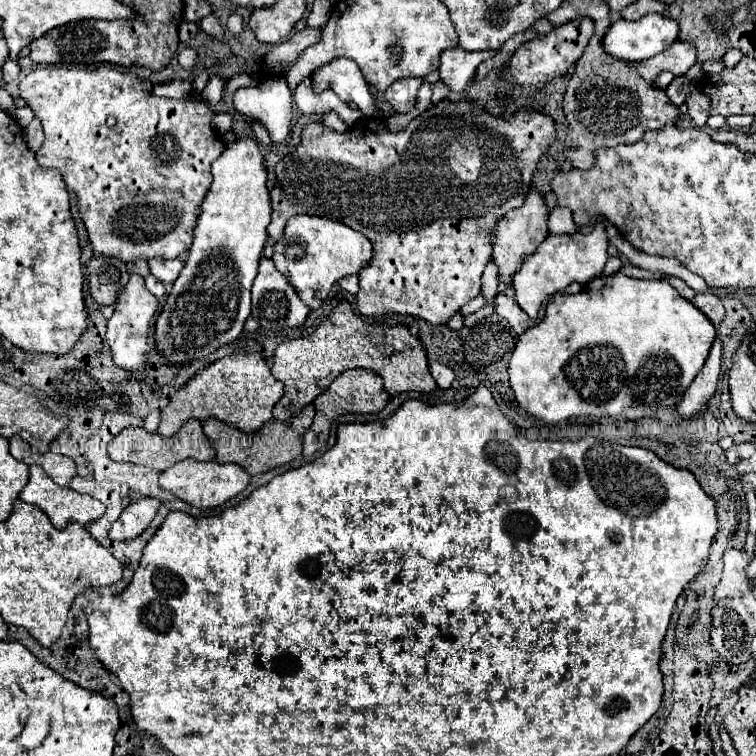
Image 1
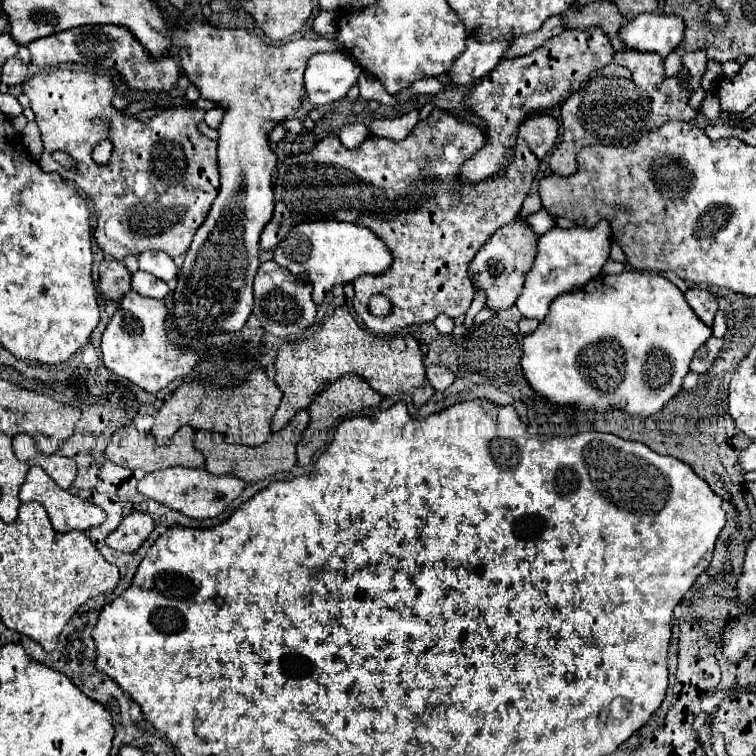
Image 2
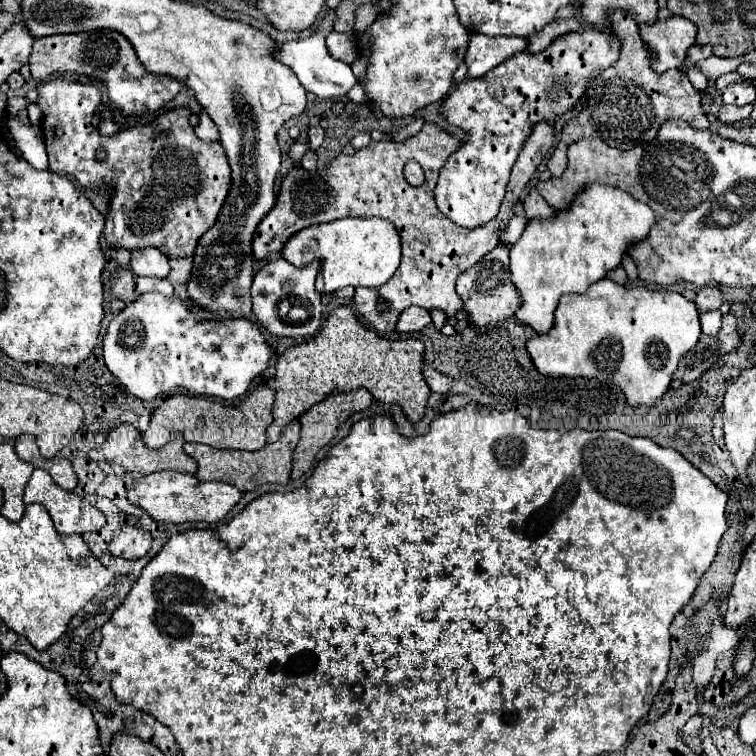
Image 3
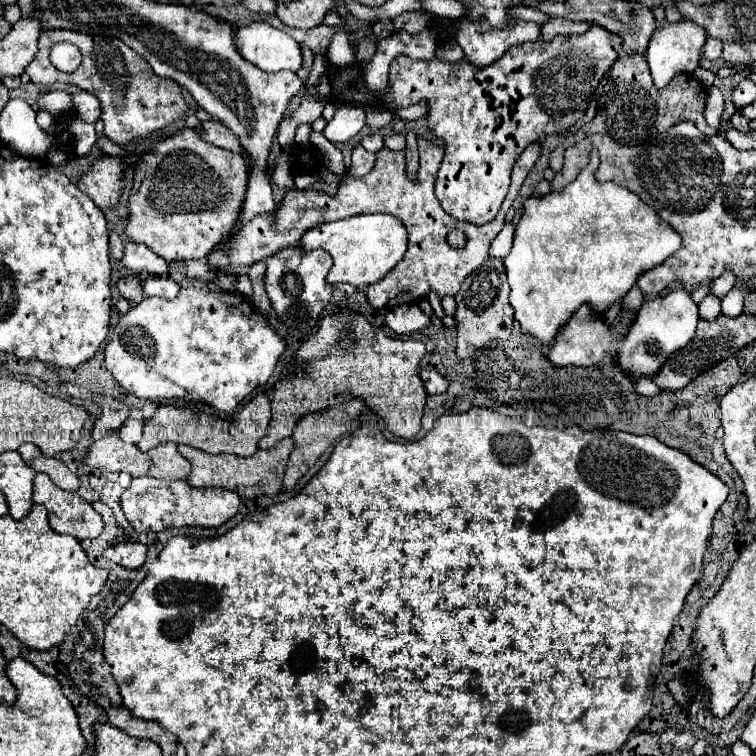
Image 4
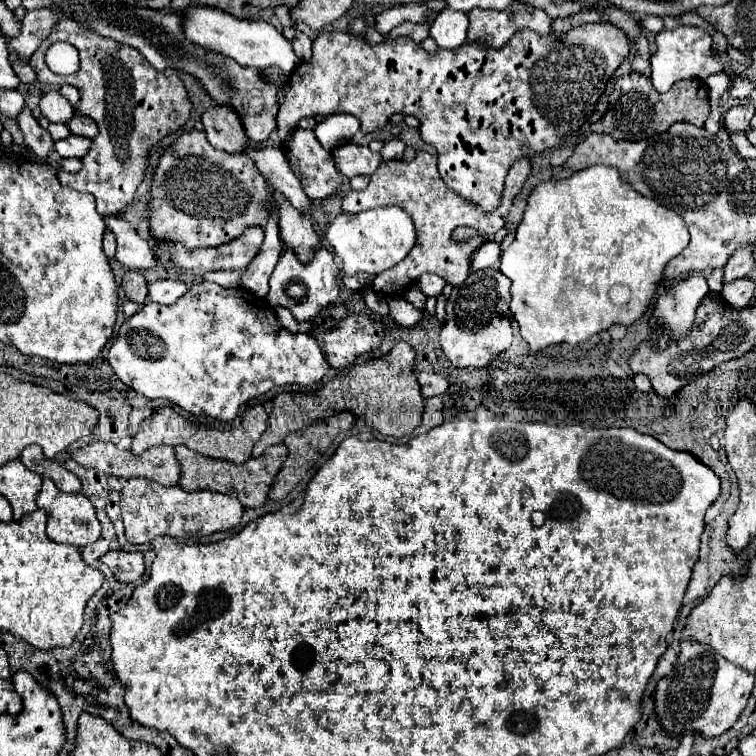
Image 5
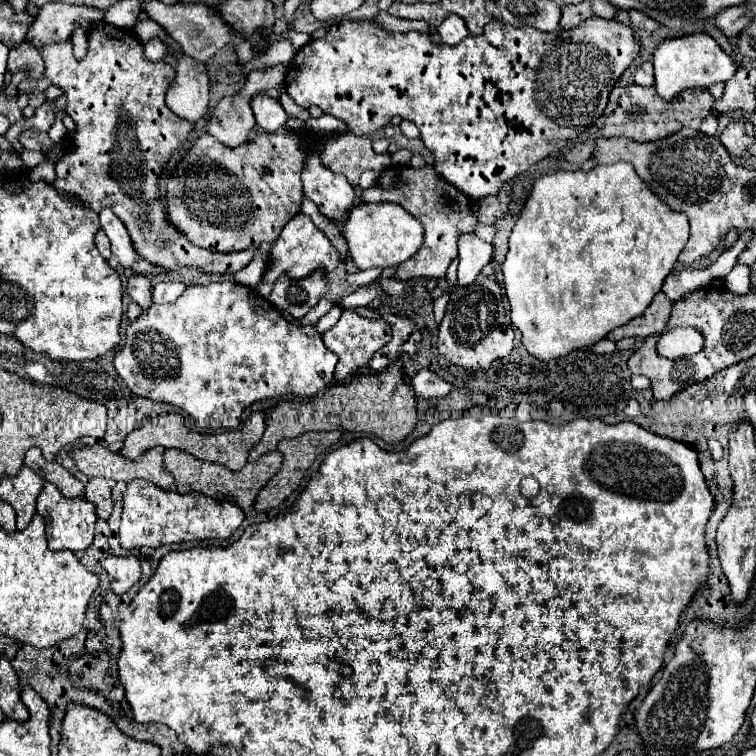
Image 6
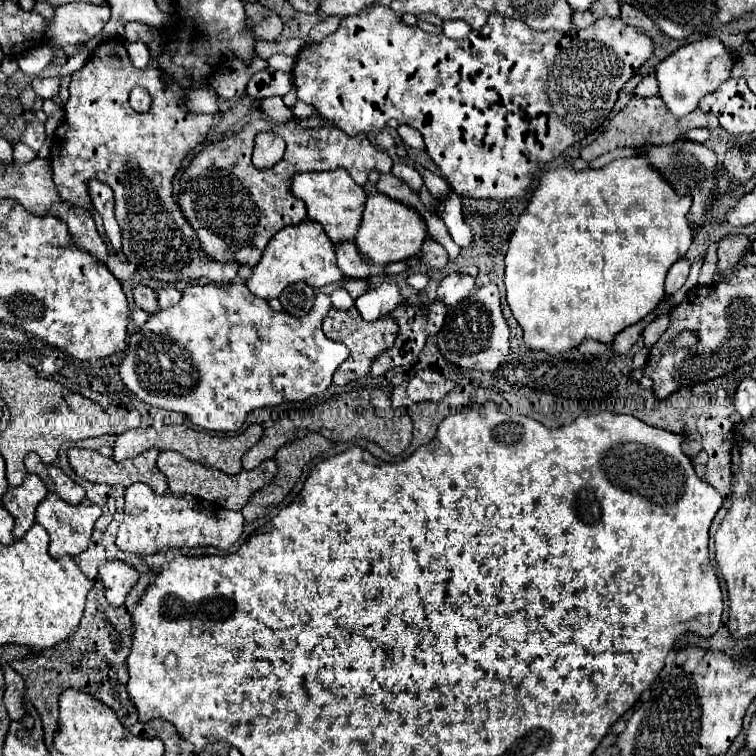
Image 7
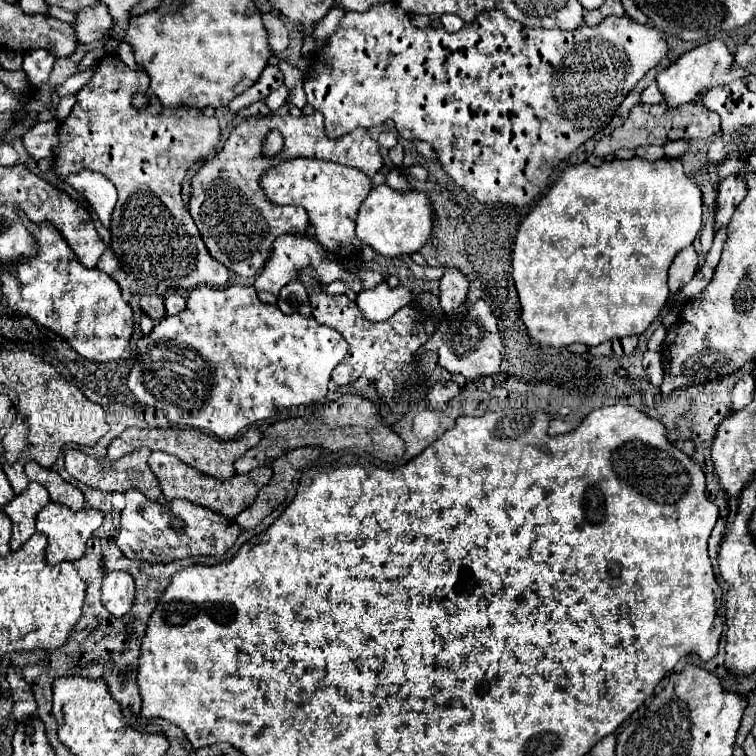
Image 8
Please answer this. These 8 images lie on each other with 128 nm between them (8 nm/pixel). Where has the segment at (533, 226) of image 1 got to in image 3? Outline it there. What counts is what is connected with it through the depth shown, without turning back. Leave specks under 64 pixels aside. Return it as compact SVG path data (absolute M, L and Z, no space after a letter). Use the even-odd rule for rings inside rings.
M500 244L496 250L486 254L476 266L466 270L458 282L456 290L464 302L464 312L470 318L470 324L476 328L484 328L488 324L506 322L510 320L518 310L518 292L514 284L510 282L510 268L508 268L508 246Z

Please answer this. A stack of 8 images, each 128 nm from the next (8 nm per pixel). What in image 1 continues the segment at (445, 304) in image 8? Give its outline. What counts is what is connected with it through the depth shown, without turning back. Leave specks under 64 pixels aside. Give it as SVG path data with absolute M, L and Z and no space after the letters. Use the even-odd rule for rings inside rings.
M552 208L548 214L548 232L550 234L572 234L576 232L576 224L572 220L572 212L568 208Z

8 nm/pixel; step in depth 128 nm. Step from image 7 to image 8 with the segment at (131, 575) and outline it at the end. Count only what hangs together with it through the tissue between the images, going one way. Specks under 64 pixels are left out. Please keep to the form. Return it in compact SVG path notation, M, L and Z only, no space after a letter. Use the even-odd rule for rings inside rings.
M108 572L102 582L102 606L116 618L128 614L134 604L134 580L126 572Z

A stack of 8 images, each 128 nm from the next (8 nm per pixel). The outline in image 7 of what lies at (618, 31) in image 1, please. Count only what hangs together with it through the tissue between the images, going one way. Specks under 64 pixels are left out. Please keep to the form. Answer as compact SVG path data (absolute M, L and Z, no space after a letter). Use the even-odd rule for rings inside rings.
M704 38L698 42L692 42L688 46L678 48L672 52L666 60L662 60L656 68L656 78L660 84L660 98L666 102L672 114L684 116L696 110L698 100L710 92L714 92L724 80L728 80L730 70L732 70L734 58L732 54L724 48L720 38Z

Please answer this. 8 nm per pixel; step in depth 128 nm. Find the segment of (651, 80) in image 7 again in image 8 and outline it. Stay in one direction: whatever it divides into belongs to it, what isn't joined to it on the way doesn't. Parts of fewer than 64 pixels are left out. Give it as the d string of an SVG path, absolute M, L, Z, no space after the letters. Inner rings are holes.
M650 84L644 92L642 92L642 102L646 102L646 104L660 104L664 98L662 98L662 94L660 94L660 90L658 90L658 86L656 84Z

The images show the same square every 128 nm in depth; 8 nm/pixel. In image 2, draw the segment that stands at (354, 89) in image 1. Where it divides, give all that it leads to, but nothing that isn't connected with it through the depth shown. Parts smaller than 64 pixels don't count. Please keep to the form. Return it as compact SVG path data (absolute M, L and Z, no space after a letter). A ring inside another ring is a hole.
M314 54L306 62L304 88L312 106L342 100L362 72L360 64L348 54Z

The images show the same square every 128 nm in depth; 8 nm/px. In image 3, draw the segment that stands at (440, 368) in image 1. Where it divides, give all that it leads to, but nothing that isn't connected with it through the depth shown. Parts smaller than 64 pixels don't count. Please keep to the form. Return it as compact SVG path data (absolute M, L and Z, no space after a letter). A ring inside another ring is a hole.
M424 368L424 380L430 386L430 390L438 392L438 394L446 394L452 388L452 378L440 374L434 368Z

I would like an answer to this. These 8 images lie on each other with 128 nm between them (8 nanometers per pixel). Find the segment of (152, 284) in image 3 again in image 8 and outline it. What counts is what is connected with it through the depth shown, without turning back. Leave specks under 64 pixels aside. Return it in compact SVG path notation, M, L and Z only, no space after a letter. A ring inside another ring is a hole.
M172 294L172 296L168 296L168 298L164 300L164 304L166 304L166 314L168 314L168 316L176 316L176 314L180 314L180 312L184 310L186 300L184 300L182 296Z

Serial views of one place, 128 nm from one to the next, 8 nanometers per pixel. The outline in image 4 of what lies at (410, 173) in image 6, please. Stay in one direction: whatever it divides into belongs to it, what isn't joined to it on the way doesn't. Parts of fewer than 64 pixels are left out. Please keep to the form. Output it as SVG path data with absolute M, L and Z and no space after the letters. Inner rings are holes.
M418 138L418 146L420 146L420 168L418 168L418 174L414 180L410 180L406 176L404 152L392 152L388 148L382 148L378 152L376 166L362 178L344 176L336 196L328 196L322 192L290 190L284 196L282 206L276 210L276 228L274 228L274 220L270 214L260 214L260 216L252 218L248 224L244 224L240 230L236 230L236 234L232 234L232 238L228 238L228 246L224 246L224 250L220 250L220 246L216 246L208 254L208 266L214 270L222 270L226 266L232 266L232 268L234 266L252 266L254 262L266 260L280 248L296 244L302 238L302 234L316 224L332 222L332 220L340 220L340 218L348 218L348 216L356 216L356 214L388 212L388 214L398 216L404 222L404 226L408 230L408 250L402 260L392 269L392 274L388 274L388 278L368 286L368 292L366 292L368 304L374 310L382 310L382 308L390 310L400 304L416 304L430 290L438 292L438 296L446 296L446 294L454 296L460 290L460 284L464 282L464 278L470 272L474 272L488 258L490 244L496 238L496 234L502 230L506 212L512 208L512 202L516 200L522 182L526 180L528 172L532 170L532 166L536 164L536 160L540 156L540 144L538 142L530 144L520 154L520 158L512 170L510 192L508 192L498 216L484 226L472 226L470 222L458 222L456 218L452 218L450 214L444 212L444 208L438 204L438 198L434 194L434 178L436 178L440 162L442 162L444 150L424 138ZM452 228L460 228L470 236L468 244L462 250L454 250L446 242L446 236Z

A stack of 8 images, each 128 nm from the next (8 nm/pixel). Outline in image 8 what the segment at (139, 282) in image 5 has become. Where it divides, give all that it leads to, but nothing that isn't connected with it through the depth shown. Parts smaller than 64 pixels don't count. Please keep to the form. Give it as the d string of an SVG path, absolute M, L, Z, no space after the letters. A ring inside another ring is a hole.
M142 296L140 298L140 306L142 306L144 314L148 314L154 322L160 322L160 318L166 316L164 300L160 296Z

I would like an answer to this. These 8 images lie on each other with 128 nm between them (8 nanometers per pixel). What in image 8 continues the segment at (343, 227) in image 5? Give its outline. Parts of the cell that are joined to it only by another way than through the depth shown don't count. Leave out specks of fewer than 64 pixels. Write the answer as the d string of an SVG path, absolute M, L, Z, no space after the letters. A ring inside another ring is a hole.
M382 184L372 188L356 218L356 236L362 244L372 246L380 256L394 258L398 254L418 252L432 234L432 200L424 190L398 192Z

